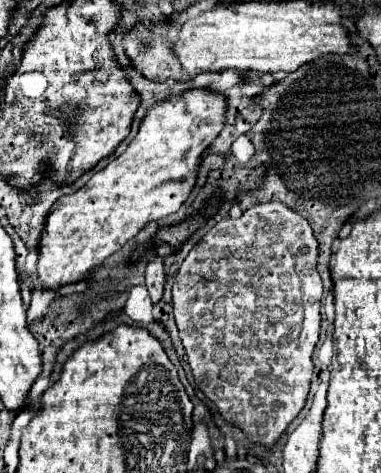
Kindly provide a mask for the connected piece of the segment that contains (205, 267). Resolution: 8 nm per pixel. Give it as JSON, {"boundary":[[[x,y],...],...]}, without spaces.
{"boundary":[[[261,203],[255,205],[251,209],[247,209],[235,223],[225,223],[219,221],[187,255],[187,259],[183,261],[183,265],[179,267],[177,275],[175,275],[175,283],[173,283],[173,315],[175,315],[175,323],[179,327],[179,337],[183,341],[185,353],[187,353],[187,361],[191,365],[193,371],[193,379],[197,383],[197,387],[205,393],[205,397],[217,405],[221,417],[241,429],[251,443],[255,445],[263,445],[267,449],[271,449],[277,439],[287,431],[289,423],[299,415],[299,411],[305,407],[307,401],[307,393],[309,393],[309,385],[311,385],[311,377],[313,377],[313,349],[317,345],[319,339],[319,307],[321,307],[321,297],[323,297],[323,283],[321,277],[317,273],[317,239],[311,231],[309,221],[291,211],[287,205],[283,203]]]}

